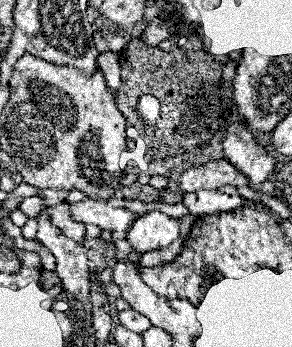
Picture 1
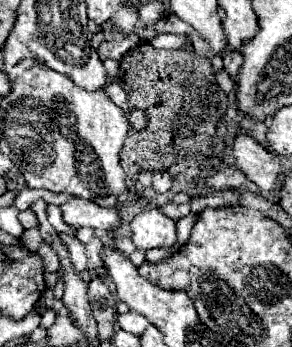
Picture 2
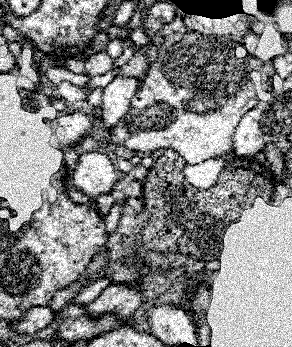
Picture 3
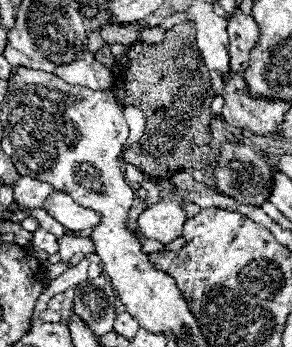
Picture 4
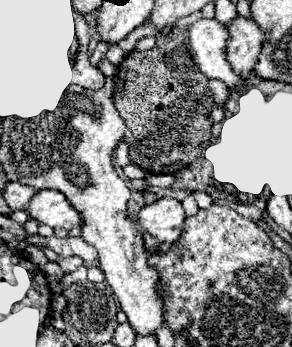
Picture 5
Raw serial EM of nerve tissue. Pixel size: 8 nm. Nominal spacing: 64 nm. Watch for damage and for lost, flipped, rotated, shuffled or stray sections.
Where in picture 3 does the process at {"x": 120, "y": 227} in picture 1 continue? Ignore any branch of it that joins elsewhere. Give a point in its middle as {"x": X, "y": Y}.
{"x": 117, "y": 95}

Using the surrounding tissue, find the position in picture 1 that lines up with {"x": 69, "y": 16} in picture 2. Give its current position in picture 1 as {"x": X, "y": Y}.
{"x": 69, "y": 11}

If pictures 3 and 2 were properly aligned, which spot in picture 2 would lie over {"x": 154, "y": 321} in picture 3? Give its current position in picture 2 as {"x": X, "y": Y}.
{"x": 290, "y": 142}

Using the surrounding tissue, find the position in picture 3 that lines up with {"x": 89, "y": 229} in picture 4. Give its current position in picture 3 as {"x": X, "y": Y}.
{"x": 99, "y": 106}

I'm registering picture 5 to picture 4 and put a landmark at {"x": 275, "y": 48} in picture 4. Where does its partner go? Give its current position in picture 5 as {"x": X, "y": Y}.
{"x": 275, "y": 40}

